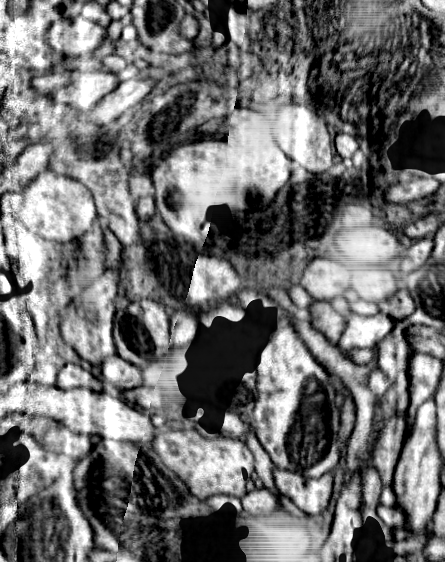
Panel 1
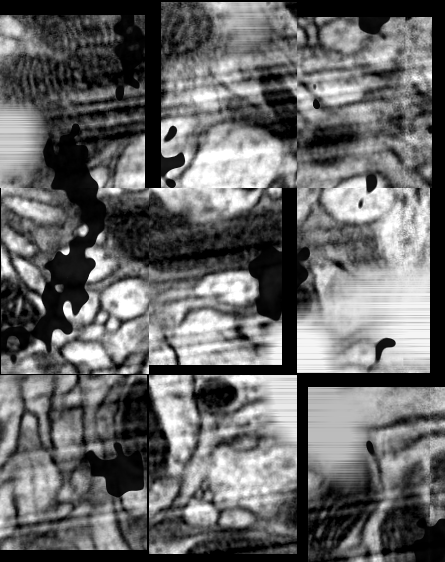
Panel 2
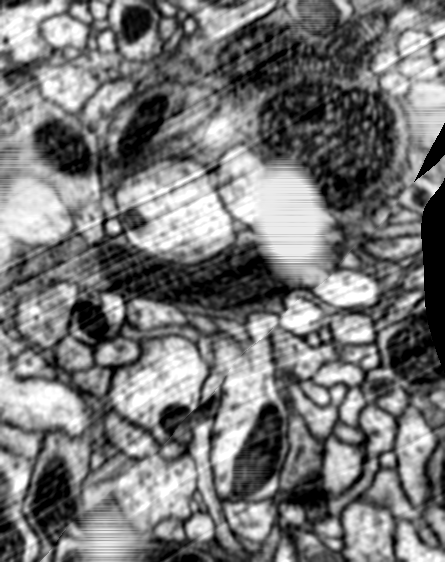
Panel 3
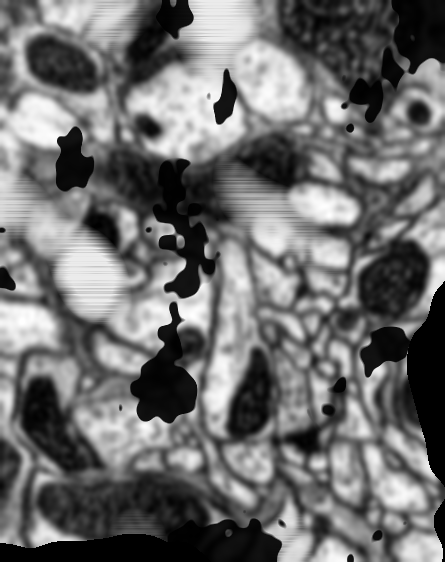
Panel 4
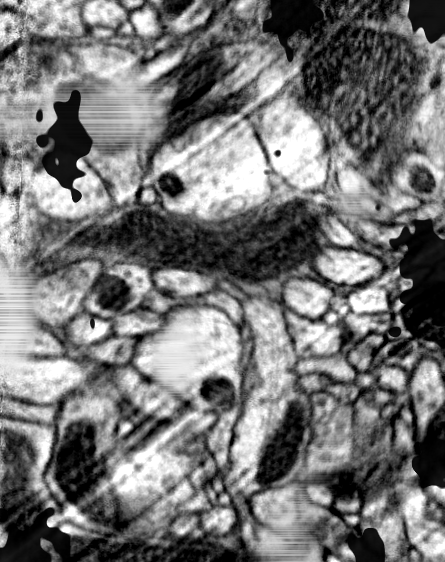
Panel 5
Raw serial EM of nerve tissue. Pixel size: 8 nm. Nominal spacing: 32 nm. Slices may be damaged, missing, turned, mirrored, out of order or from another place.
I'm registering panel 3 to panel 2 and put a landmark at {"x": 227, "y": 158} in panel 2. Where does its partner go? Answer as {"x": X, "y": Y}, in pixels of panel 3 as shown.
{"x": 186, "y": 199}

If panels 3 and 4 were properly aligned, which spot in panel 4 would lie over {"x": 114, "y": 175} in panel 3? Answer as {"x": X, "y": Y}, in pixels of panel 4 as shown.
{"x": 120, "y": 86}

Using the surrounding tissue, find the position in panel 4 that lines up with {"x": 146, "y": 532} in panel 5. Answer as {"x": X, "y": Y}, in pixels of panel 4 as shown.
{"x": 109, "y": 470}

